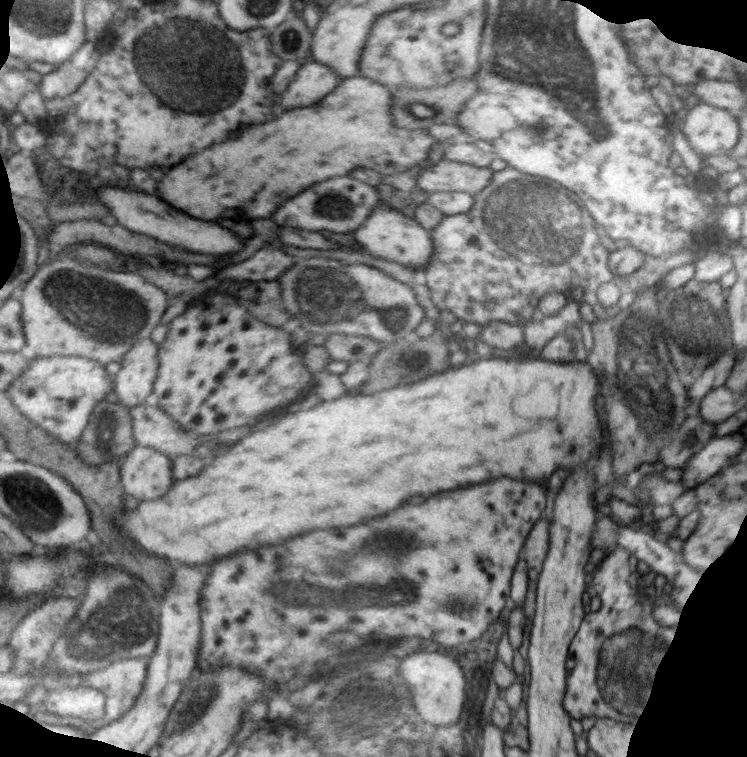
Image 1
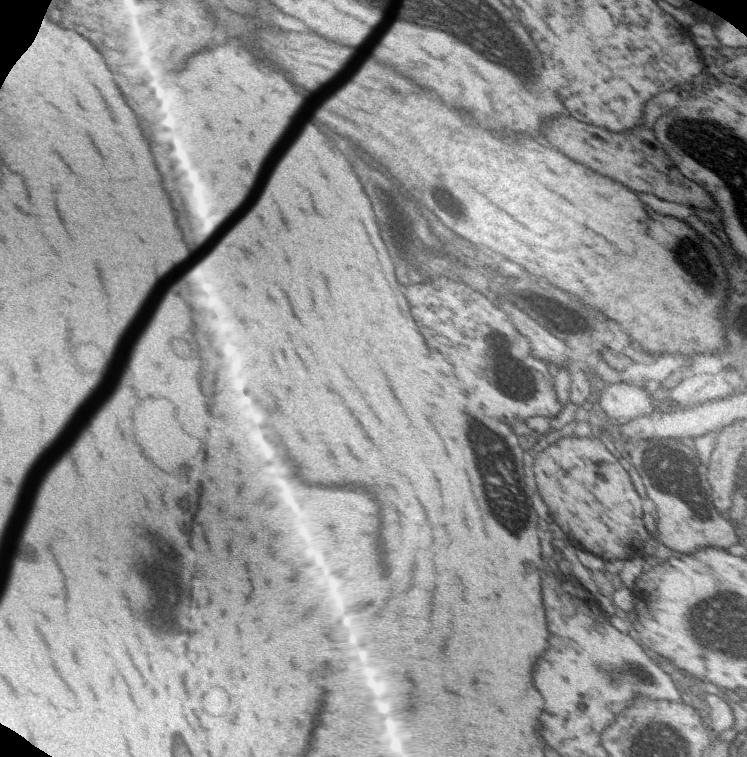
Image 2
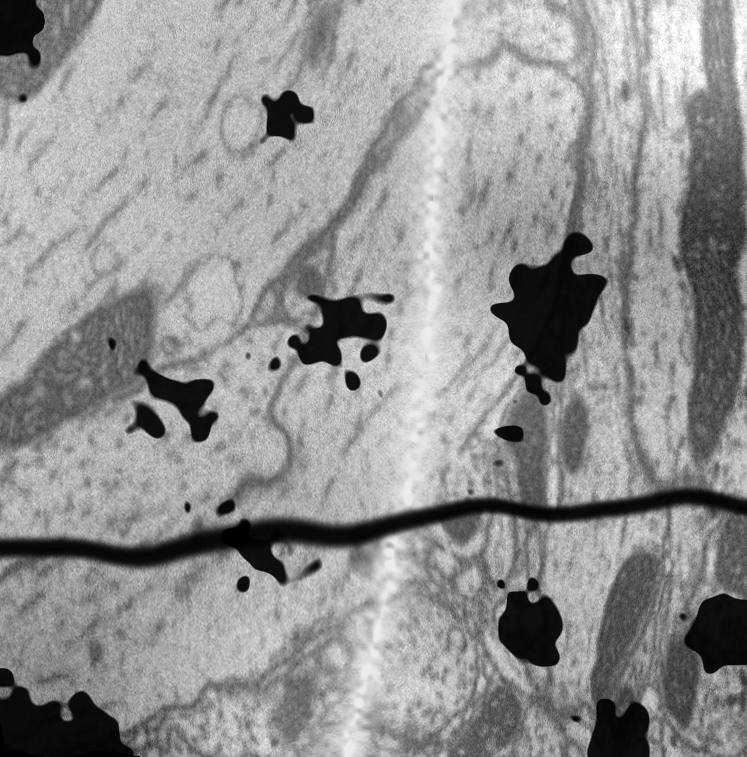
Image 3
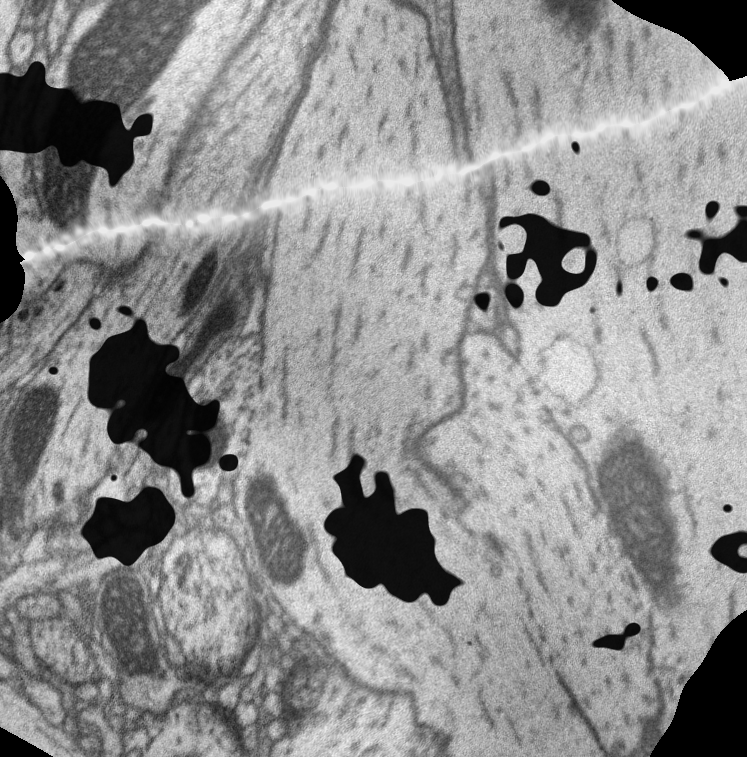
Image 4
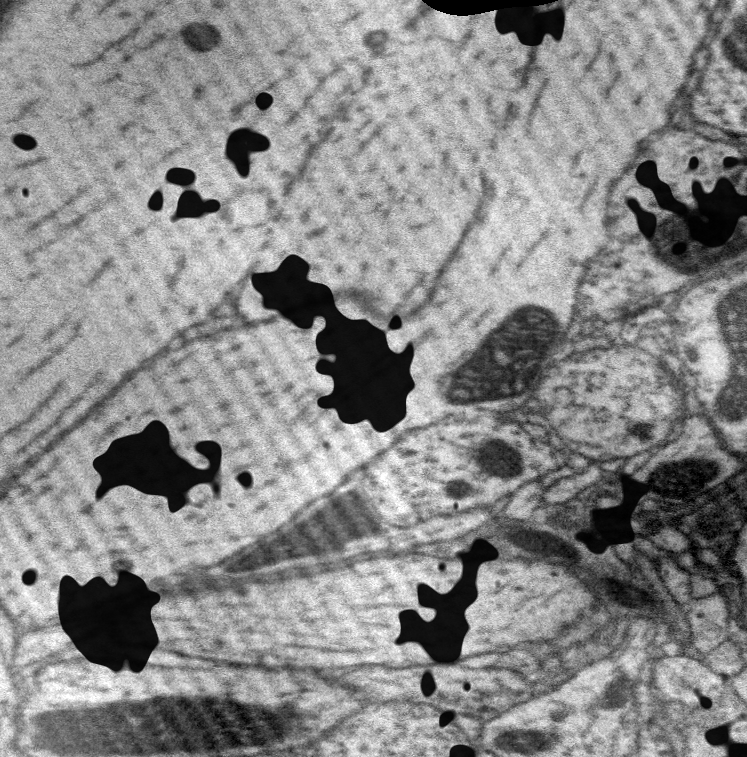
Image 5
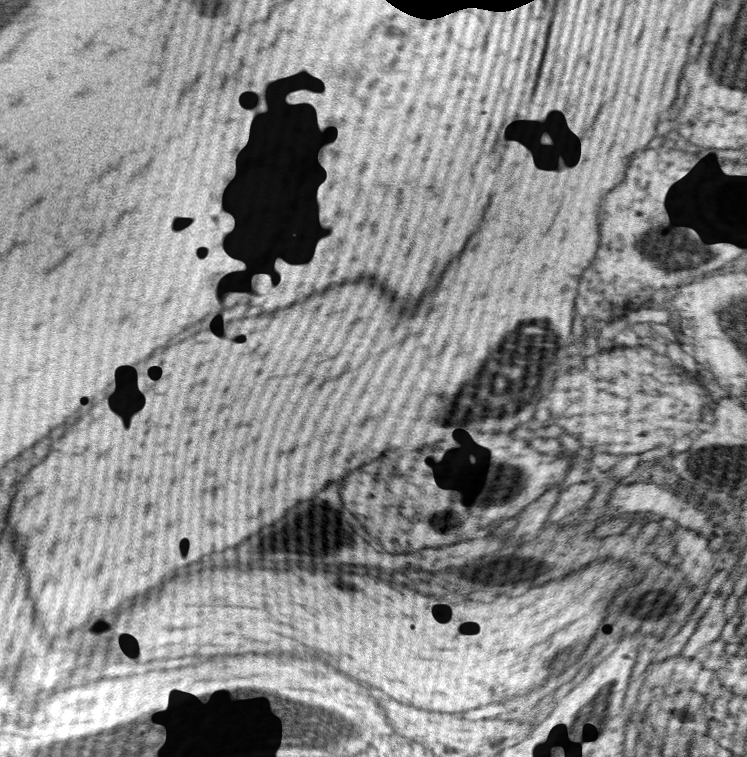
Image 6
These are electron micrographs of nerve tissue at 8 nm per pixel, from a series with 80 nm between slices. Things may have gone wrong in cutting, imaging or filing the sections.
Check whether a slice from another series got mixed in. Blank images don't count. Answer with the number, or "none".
1

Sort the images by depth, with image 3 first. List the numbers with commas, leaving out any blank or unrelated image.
3, 4, 2, 6, 5

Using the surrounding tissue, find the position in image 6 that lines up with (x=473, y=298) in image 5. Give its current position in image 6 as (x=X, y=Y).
(x=467, y=308)

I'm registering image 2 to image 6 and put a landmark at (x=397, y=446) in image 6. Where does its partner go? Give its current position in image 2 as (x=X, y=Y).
(x=428, y=365)

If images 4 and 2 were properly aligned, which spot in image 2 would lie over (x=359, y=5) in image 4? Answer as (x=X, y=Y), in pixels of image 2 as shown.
(x=240, y=76)

